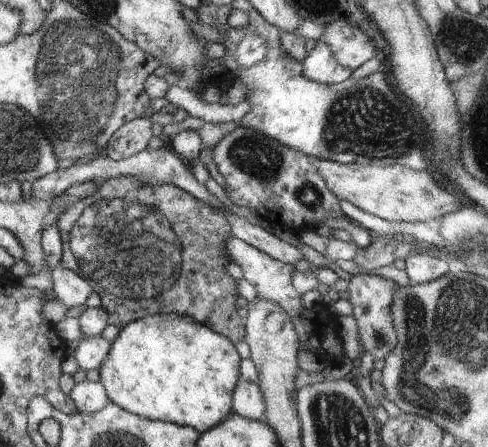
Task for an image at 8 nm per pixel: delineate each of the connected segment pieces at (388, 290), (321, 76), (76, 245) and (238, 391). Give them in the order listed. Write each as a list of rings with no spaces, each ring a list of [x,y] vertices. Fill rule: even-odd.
[[[368,273],[354,275],[348,284],[348,300],[352,304],[352,315],[356,319],[361,351],[372,354],[376,359],[384,359],[398,344],[396,326],[390,314],[390,306],[398,286],[400,285],[397,282],[389,278]]]
[[[322,40],[316,42],[312,50],[300,61],[301,74],[306,78],[322,84],[336,84],[345,81],[352,74],[336,62],[334,52],[330,52],[330,45]]]
[[[117,176],[99,185],[96,192],[90,194],[90,196],[76,200],[72,205],[68,204],[68,208],[60,214],[56,224],[63,238],[61,265],[77,272],[78,276],[84,277],[97,291],[98,296],[101,296],[101,307],[110,316],[108,324],[114,324],[121,329],[129,322],[148,315],[176,313],[189,316],[196,322],[205,324],[214,332],[230,339],[234,344],[245,340],[245,320],[238,314],[238,306],[236,305],[236,298],[239,295],[238,290],[236,290],[238,281],[226,271],[226,265],[229,263],[228,256],[226,256],[226,240],[231,236],[231,226],[220,210],[216,210],[210,204],[194,198],[192,194],[174,186],[174,184],[152,184],[150,186],[150,184],[144,184],[144,182],[140,182],[132,176]]]
[[[239,378],[233,392],[232,411],[248,420],[266,423],[266,402],[259,385]]]

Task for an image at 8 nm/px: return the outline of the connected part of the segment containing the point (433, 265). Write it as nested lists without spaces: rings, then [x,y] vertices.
[[[424,253],[408,254],[405,257],[405,272],[411,284],[426,284],[448,273],[448,261]]]

